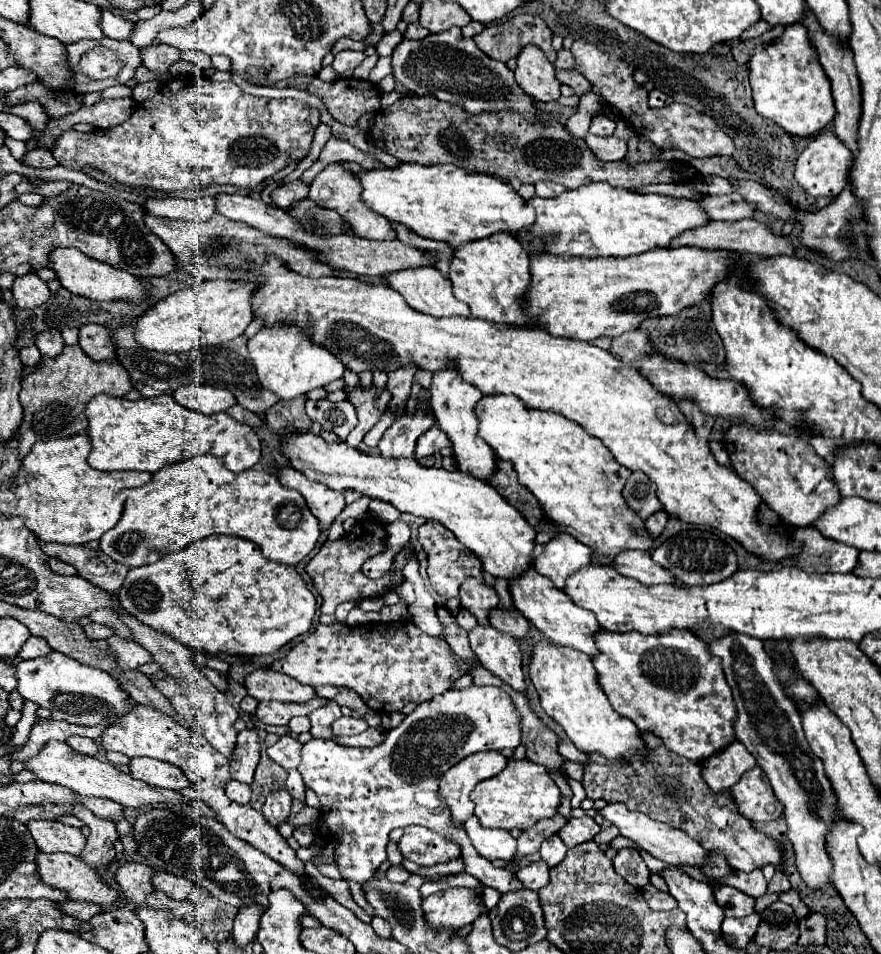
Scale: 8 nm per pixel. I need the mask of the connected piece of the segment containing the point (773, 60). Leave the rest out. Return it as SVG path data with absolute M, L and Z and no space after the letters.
M789 24L781 38L757 46L749 62L749 72L755 110L789 134L809 138L833 122L837 108L831 96L831 82L819 64L805 26Z

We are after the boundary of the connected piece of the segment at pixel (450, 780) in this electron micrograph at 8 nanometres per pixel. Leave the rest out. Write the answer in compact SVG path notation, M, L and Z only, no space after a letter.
M481 752L463 758L441 776L439 794L471 794L477 782L497 776L507 764L501 752Z

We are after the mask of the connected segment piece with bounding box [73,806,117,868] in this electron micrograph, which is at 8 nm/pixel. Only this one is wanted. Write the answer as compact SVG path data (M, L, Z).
M77 806L77 810L73 810L73 814L79 816L91 828L91 834L87 836L87 844L85 844L85 850L81 852L79 860L83 860L87 866L93 866L93 868L111 864L115 860L115 850L113 850L113 842L117 840L115 824L97 818L93 812L89 812L81 806Z

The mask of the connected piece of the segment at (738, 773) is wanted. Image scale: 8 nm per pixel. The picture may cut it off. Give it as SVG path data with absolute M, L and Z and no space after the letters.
M735 740L725 750L713 754L711 758L707 758L703 762L701 776L707 782L707 786L711 788L711 792L723 794L735 782L739 782L743 772L747 772L755 766L757 766L757 762L755 762L753 754L749 754L749 750L745 750L745 746L741 746L741 742Z

